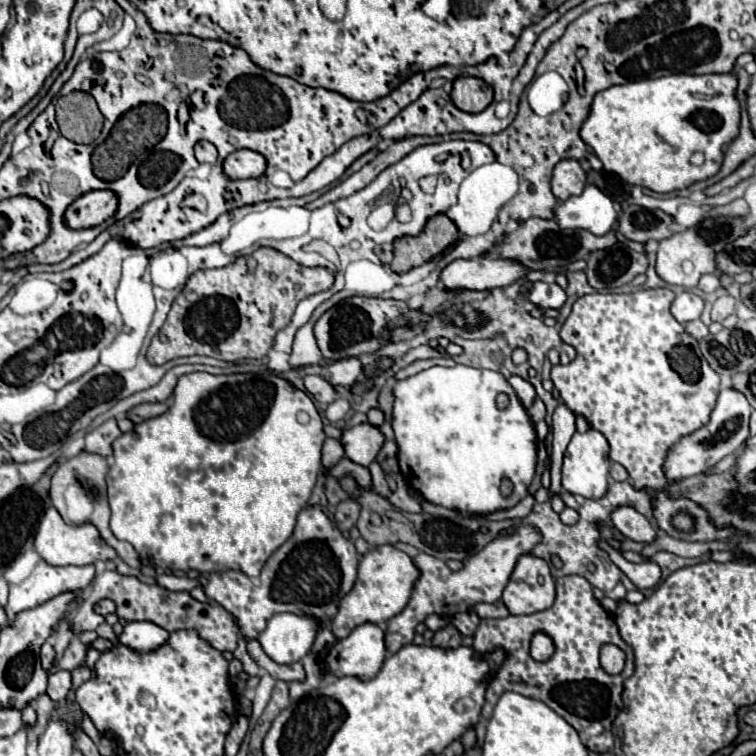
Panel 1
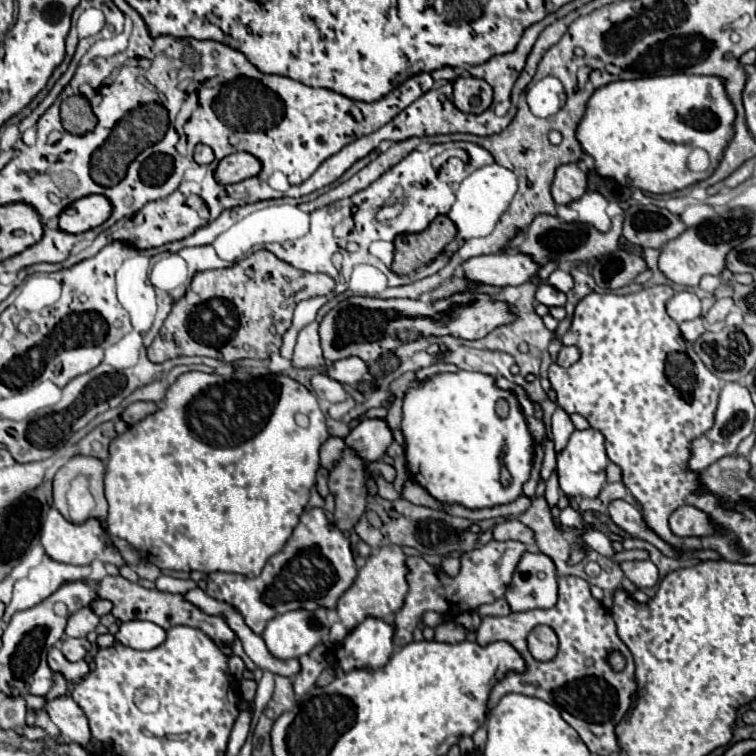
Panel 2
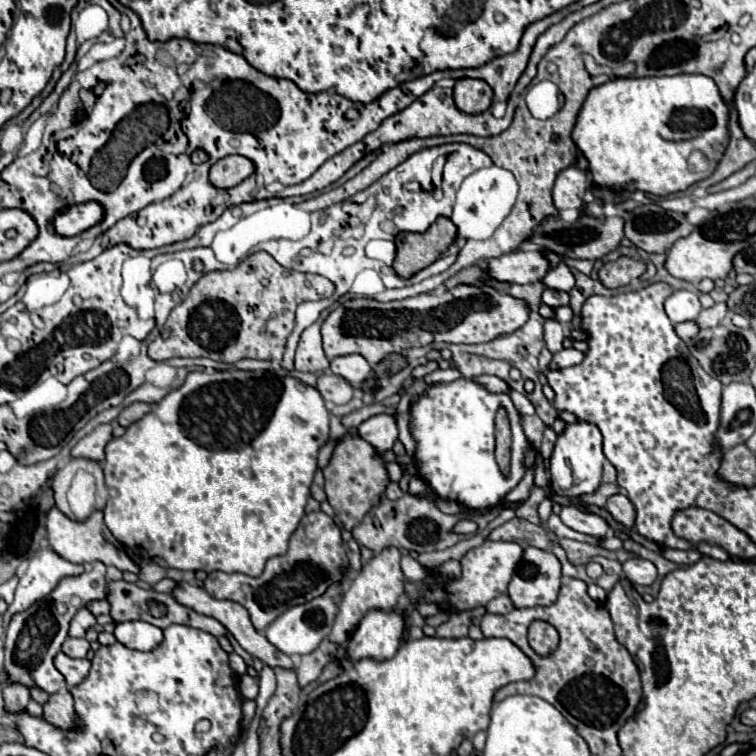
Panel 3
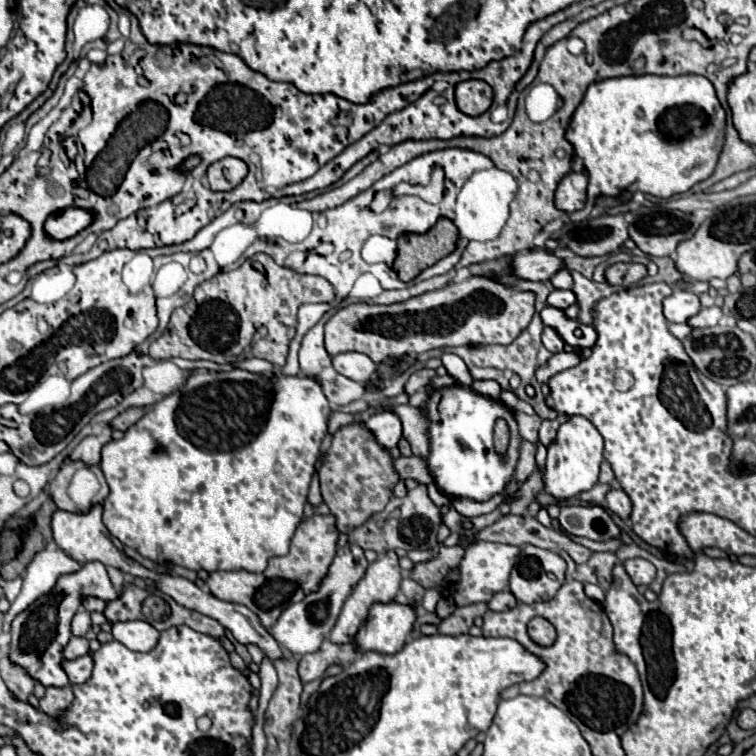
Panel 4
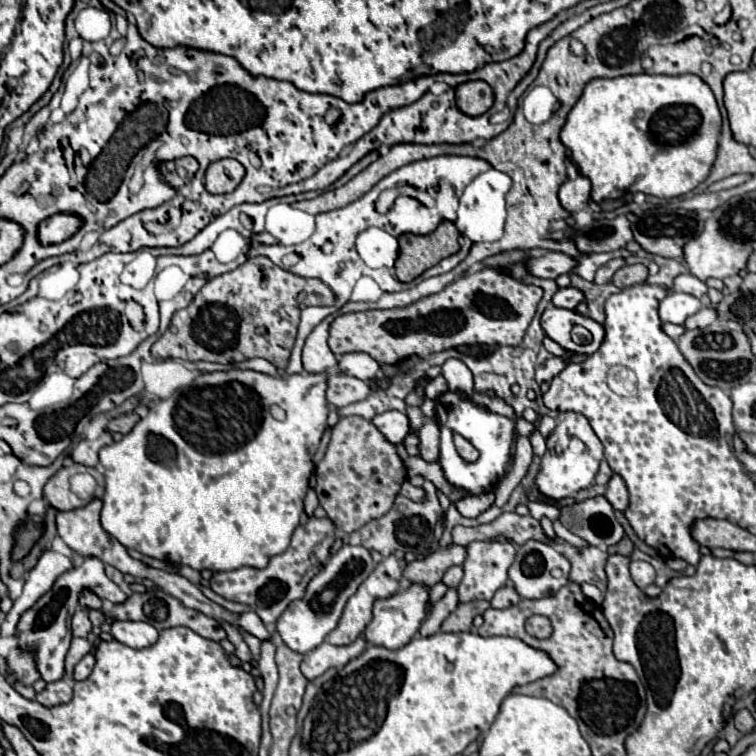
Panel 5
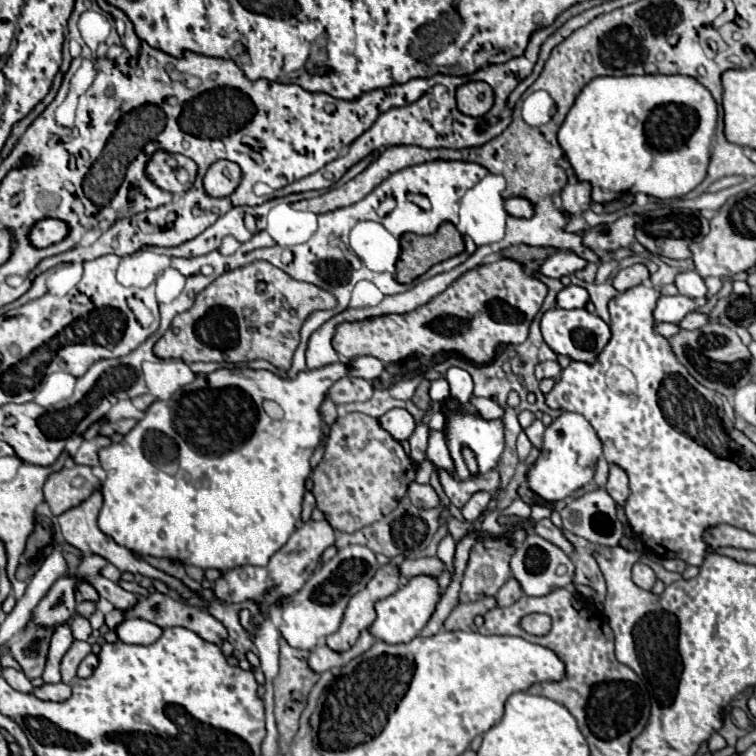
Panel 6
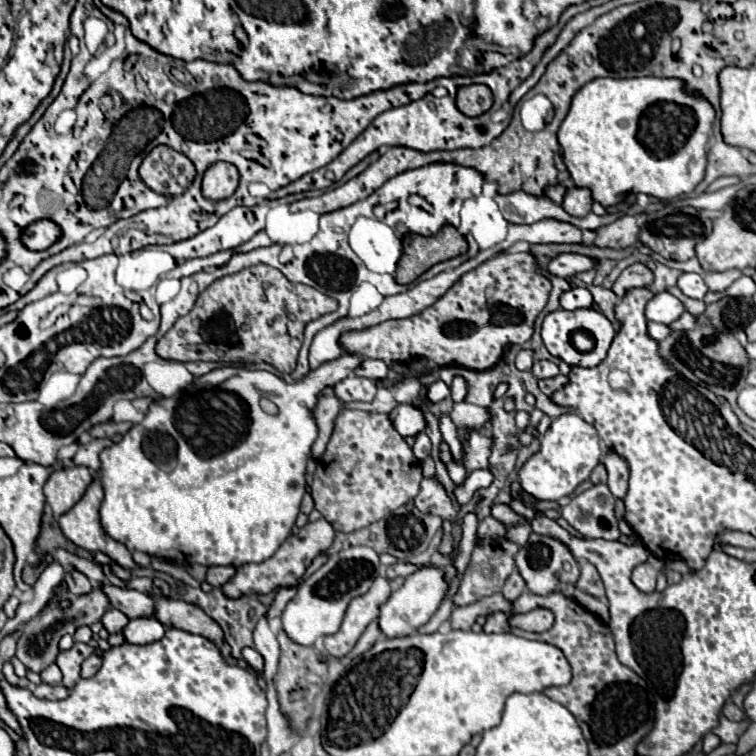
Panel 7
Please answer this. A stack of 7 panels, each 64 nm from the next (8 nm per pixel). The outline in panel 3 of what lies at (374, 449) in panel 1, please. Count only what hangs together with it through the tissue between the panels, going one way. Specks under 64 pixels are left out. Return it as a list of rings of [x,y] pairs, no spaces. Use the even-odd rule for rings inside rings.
[[[378,414],[368,418],[358,426],[356,432],[366,442],[370,442],[380,454],[384,454],[386,450],[392,450],[394,442],[398,440],[398,424],[396,424],[396,418],[390,414]]]

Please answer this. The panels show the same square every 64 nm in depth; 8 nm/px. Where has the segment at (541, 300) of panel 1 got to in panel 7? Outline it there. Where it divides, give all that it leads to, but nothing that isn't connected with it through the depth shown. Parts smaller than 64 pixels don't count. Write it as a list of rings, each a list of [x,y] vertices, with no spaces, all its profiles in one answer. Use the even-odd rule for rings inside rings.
[[[572,288],[562,294],[560,304],[564,310],[578,310],[578,308],[590,308],[594,304],[594,298],[590,298],[590,292],[586,288]]]

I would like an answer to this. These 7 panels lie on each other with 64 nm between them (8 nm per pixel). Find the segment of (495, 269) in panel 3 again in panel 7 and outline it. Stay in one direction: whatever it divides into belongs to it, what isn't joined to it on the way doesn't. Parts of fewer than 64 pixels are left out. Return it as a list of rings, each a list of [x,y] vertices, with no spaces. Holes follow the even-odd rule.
[[[560,254],[548,264],[548,270],[562,278],[570,278],[578,272],[586,272],[592,268],[596,268],[596,260],[584,254]]]

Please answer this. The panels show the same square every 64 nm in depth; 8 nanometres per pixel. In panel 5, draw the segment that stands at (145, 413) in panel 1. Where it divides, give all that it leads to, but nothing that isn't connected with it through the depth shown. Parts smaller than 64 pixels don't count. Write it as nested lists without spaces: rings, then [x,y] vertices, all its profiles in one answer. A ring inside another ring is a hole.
[[[122,414],[122,416],[114,418],[114,420],[110,420],[110,424],[108,424],[108,432],[128,434],[128,432],[134,428],[134,424],[136,424],[138,420],[140,420],[140,416],[136,416],[136,414]]]

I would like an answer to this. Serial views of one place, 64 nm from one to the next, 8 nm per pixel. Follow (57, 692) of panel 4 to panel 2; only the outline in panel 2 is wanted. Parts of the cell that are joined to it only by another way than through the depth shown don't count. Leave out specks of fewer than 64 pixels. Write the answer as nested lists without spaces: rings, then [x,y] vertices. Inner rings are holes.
[[[58,696],[54,700],[46,702],[46,712],[50,720],[58,726],[62,732],[62,738],[66,742],[78,742],[86,748],[90,748],[90,728],[84,712],[78,708],[78,704],[68,696]]]

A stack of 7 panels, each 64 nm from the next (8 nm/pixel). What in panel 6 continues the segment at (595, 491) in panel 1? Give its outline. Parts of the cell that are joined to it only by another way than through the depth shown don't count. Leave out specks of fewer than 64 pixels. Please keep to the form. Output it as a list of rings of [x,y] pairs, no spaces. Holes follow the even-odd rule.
[[[562,412],[544,430],[542,454],[530,466],[530,470],[526,474],[526,484],[534,494],[544,498],[546,502],[564,500],[574,490],[578,490],[580,486],[584,486],[592,480],[594,468],[596,468],[596,462],[600,456],[602,456],[602,442],[598,438],[596,430],[590,426],[590,422],[586,422],[586,418],[582,418],[580,414]]]

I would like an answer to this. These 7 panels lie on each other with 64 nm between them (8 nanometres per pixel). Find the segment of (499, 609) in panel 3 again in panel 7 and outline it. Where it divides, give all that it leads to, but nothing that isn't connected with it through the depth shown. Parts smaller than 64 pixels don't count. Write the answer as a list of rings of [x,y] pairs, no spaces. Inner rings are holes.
[[[514,570],[514,574],[510,574],[510,578],[506,580],[506,584],[504,584],[504,588],[502,588],[502,594],[504,594],[508,600],[516,600],[524,590],[526,590],[524,578],[518,574],[518,570]]]

